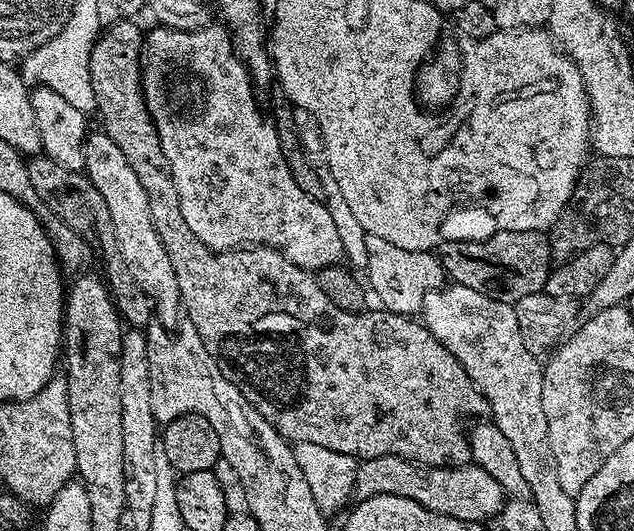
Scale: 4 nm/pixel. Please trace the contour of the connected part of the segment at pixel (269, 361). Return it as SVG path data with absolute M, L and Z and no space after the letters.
M122 19L108 26L93 42L93 49L89 52L89 70L91 71L91 91L95 91L95 113L105 120L103 131L113 140L115 147L123 151L127 163L139 175L139 183L143 183L143 191L147 191L147 203L151 207L151 219L155 223L155 231L159 231L159 239L163 239L163 247L167 247L167 259L171 259L171 267L175 267L175 279L179 279L179 295L181 296L181 309L187 316L188 324L195 327L197 334L203 339L203 347L207 347L209 354L215 359L219 371L235 383L235 387L245 396L246 402L255 410L256 416L260 418L268 428L275 430L281 437L290 443L302 441L303 443L319 443L319 447L331 447L331 451L343 451L343 455L351 455L358 459L366 457L378 457L379 455L395 455L419 465L433 467L457 467L462 464L461 460L467 457L467 424L468 417L481 419L489 413L489 400L487 400L477 384L469 378L467 371L431 335L431 331L420 320L403 313L390 313L384 307L370 308L368 311L352 313L343 311L323 295L323 287L319 287L316 276L308 269L301 269L295 263L291 263L281 254L279 249L268 249L266 245L254 245L240 249L223 249L214 251L203 244L187 227L183 215L179 211L177 192L173 176L167 163L167 155L163 155L161 144L157 138L157 128L153 126L153 119L149 116L149 108L145 105L145 95L142 88L143 74L143 29L137 26L138 22L133 19Z

